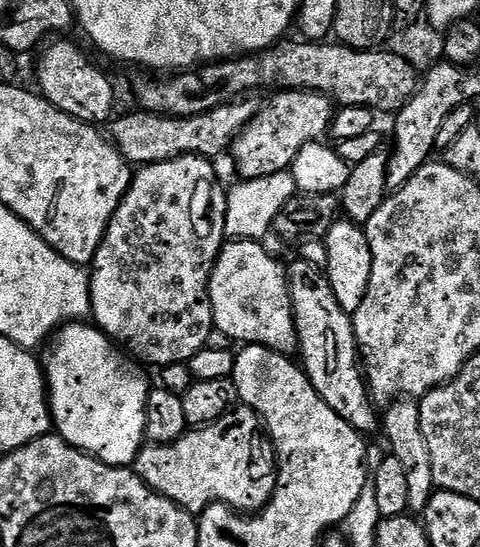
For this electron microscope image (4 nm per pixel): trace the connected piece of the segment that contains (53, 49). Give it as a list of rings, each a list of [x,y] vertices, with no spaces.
[[[56,40],[43,47],[44,55],[36,70],[36,78],[40,81],[39,93],[50,104],[54,104],[54,108],[80,122],[107,123],[113,117],[112,109],[116,106],[116,94],[112,91],[111,80],[74,43],[64,41],[68,40]]]

